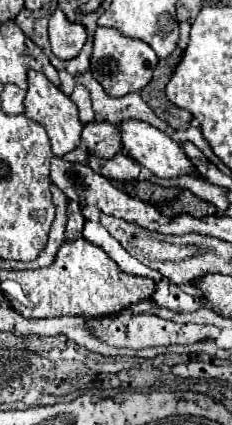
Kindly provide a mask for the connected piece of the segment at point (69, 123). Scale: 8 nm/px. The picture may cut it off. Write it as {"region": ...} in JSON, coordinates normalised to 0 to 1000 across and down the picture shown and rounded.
{"region":[[[151,165],[125,169],[125,207],[116,207],[116,231],[108,231],[108,273],[125,282],[151,282],[159,292],[177,292],[203,306],[237,367],[280,367],[289,358],[306,358],[341,344],[358,292],[341,287],[332,249],[306,240],[297,226],[280,226],[177,169],[151,169]]]}

